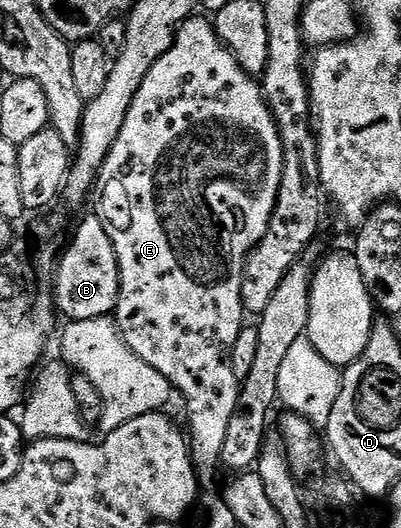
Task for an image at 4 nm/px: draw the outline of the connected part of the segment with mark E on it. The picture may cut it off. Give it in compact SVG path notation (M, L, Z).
M199 17L187 19L176 28L176 38L172 40L172 47L166 53L162 53L158 61L154 61L138 93L134 93L134 101L130 101L130 113L126 113L126 121L122 121L122 133L118 133L118 141L114 141L100 170L100 179L105 183L104 188L103 183L99 188L101 191L98 214L118 257L120 292L114 312L116 327L134 354L168 379L175 394L177 396L180 394L184 398L184 407L188 410L186 431L190 436L192 468L196 471L196 482L201 488L210 486L216 479L216 471L221 470L222 441L226 441L230 416L234 413L234 405L238 405L242 380L234 377L230 353L234 341L238 341L238 333L246 326L246 312L242 305L242 273L248 264L248 252L258 246L270 225L283 172L284 146L280 140L280 130L276 127L276 118L272 116L272 111L264 100L263 86L241 69L236 58L228 51L227 45L216 36L216 28L209 20L207 23Z

